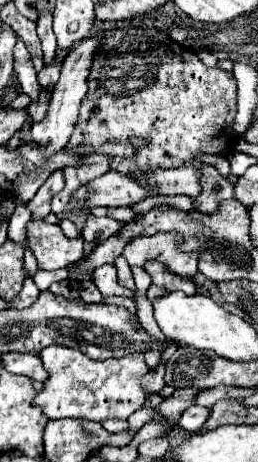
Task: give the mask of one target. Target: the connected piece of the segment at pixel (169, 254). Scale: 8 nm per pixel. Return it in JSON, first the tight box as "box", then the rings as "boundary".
{"box":[122,233,198,279],"boundary":[[[156,233],[150,237],[136,237],[124,247],[122,255],[126,257],[130,267],[134,267],[134,265],[144,267],[148,261],[158,259],[170,273],[192,279],[198,271],[196,269],[198,255],[180,251],[178,241],[180,241],[180,237],[176,233],[174,235]]]}

